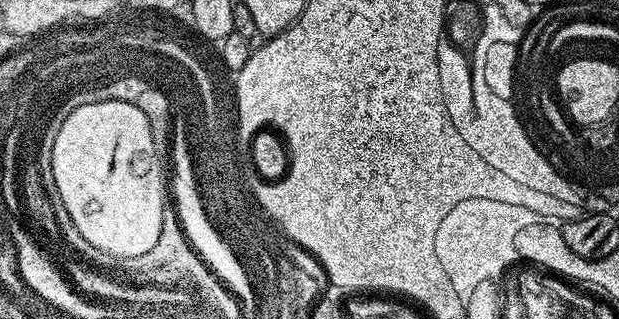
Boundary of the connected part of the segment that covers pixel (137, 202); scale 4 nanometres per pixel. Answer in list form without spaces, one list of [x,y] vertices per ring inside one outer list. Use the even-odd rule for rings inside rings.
[[[128,101],[92,102],[88,106],[80,106],[72,111],[68,118],[60,126],[56,134],[55,146],[52,147],[52,174],[55,176],[56,190],[59,191],[63,208],[68,210],[71,222],[76,230],[80,230],[95,253],[107,252],[110,256],[118,256],[119,261],[135,259],[137,256],[147,255],[148,250],[156,244],[156,238],[160,238],[160,222],[164,222],[164,202],[168,198],[168,180],[162,177],[162,164],[160,149],[154,144],[152,130],[148,126],[148,118],[138,109],[137,103]]]

